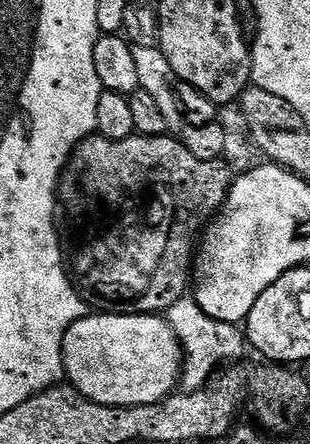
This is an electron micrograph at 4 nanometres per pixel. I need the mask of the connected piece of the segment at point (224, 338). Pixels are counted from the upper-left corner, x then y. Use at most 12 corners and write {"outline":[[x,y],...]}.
{"outline":[[193,296],[168,310],[182,345],[180,385],[204,387],[239,360],[243,330],[204,315]]}

